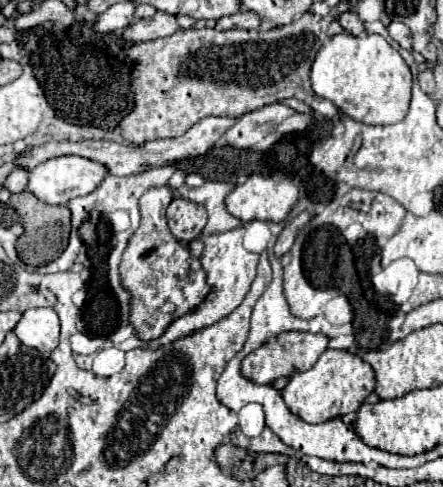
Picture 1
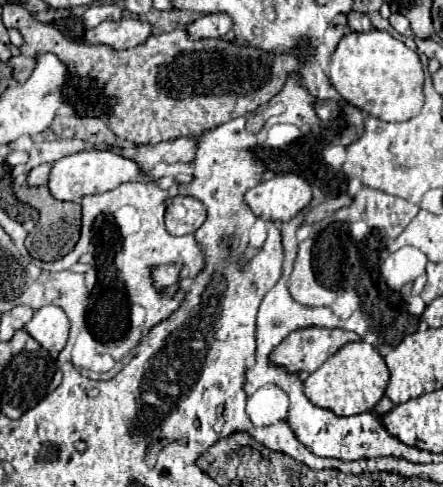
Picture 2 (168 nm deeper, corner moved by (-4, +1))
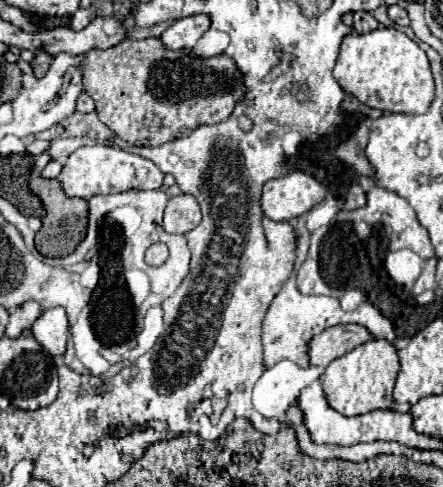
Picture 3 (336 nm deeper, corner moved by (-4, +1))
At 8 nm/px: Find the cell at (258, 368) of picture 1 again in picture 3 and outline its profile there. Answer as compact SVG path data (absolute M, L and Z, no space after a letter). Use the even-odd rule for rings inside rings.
M334 325L316 335L316 339L312 339L308 351L310 363L316 367L326 367L334 359L342 357L344 353L352 351L354 347L370 339L372 339L370 331L362 325Z

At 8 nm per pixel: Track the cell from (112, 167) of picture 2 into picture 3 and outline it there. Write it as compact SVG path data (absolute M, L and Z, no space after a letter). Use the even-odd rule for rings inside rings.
M92 145L74 151L68 157L68 163L64 165L58 179L68 197L90 199L100 193L124 193L130 189L160 189L164 175L150 159L144 159L140 155L110 145Z

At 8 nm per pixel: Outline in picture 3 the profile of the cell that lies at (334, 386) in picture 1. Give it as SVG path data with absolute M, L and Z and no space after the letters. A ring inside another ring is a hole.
M372 339L356 347L354 351L334 359L322 375L322 385L330 407L334 407L338 413L346 417L354 417L376 409L390 409L394 405L392 389L398 371L400 359L396 347L386 339Z

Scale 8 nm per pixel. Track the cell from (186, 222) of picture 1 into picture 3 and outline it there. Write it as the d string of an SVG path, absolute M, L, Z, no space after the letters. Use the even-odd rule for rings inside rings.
M178 195L168 201L162 227L168 233L184 235L192 231L192 227L196 227L200 219L202 215L200 215L200 205L196 203L196 199L192 199L192 195Z

